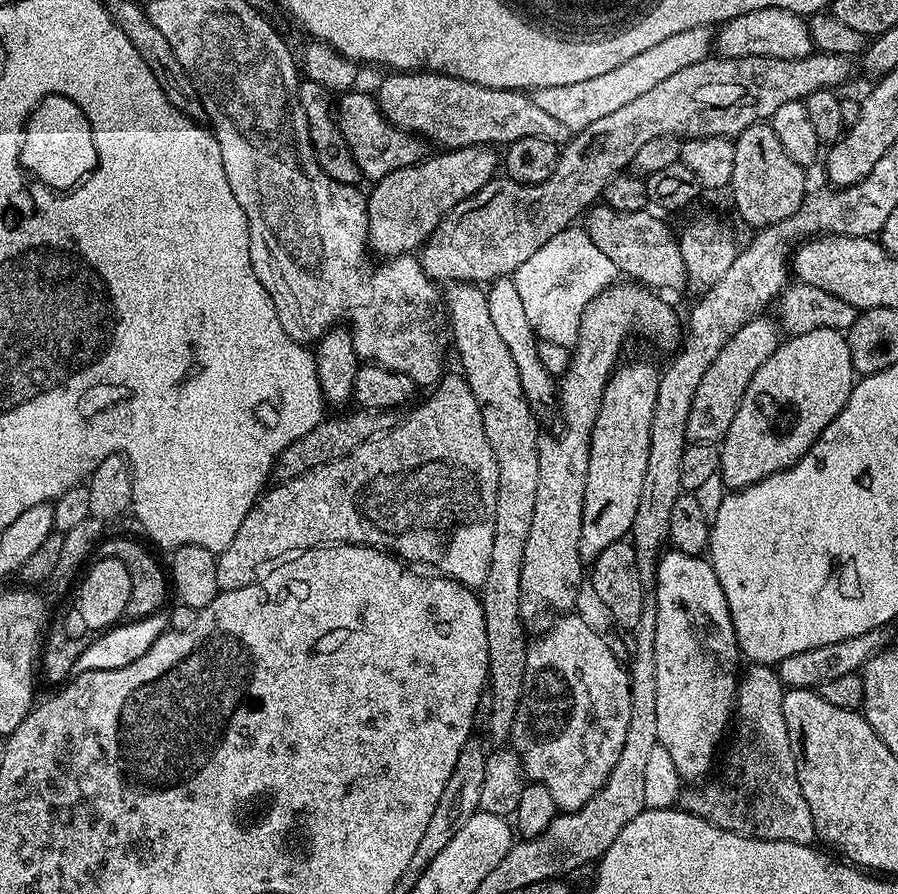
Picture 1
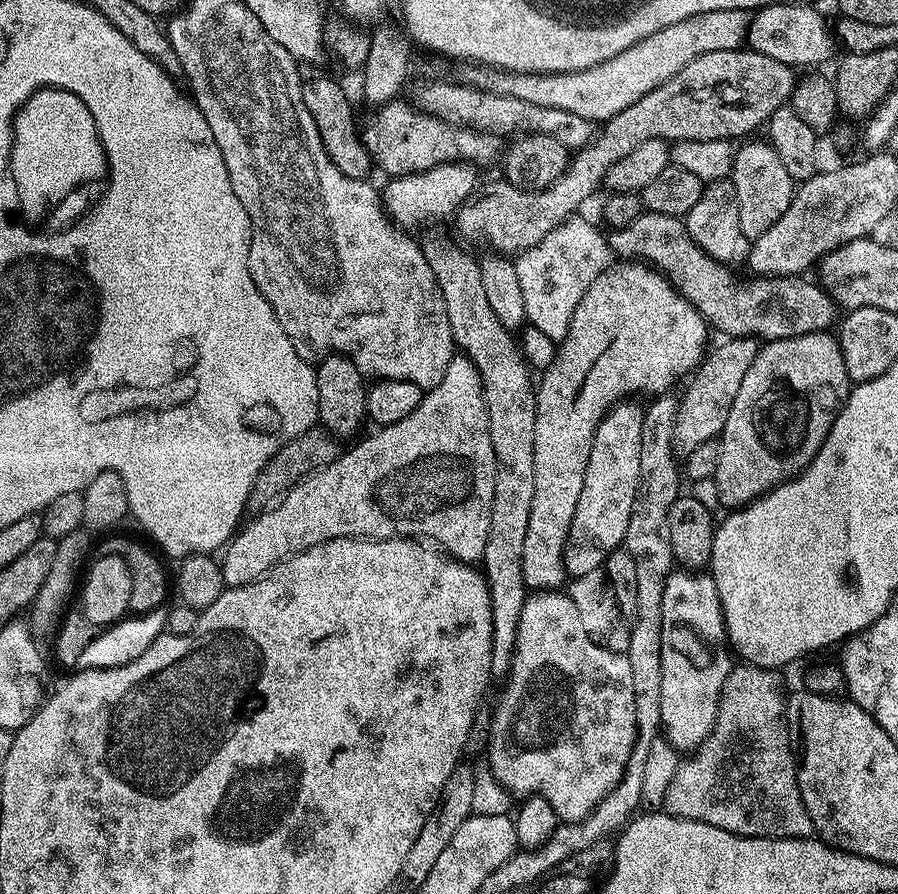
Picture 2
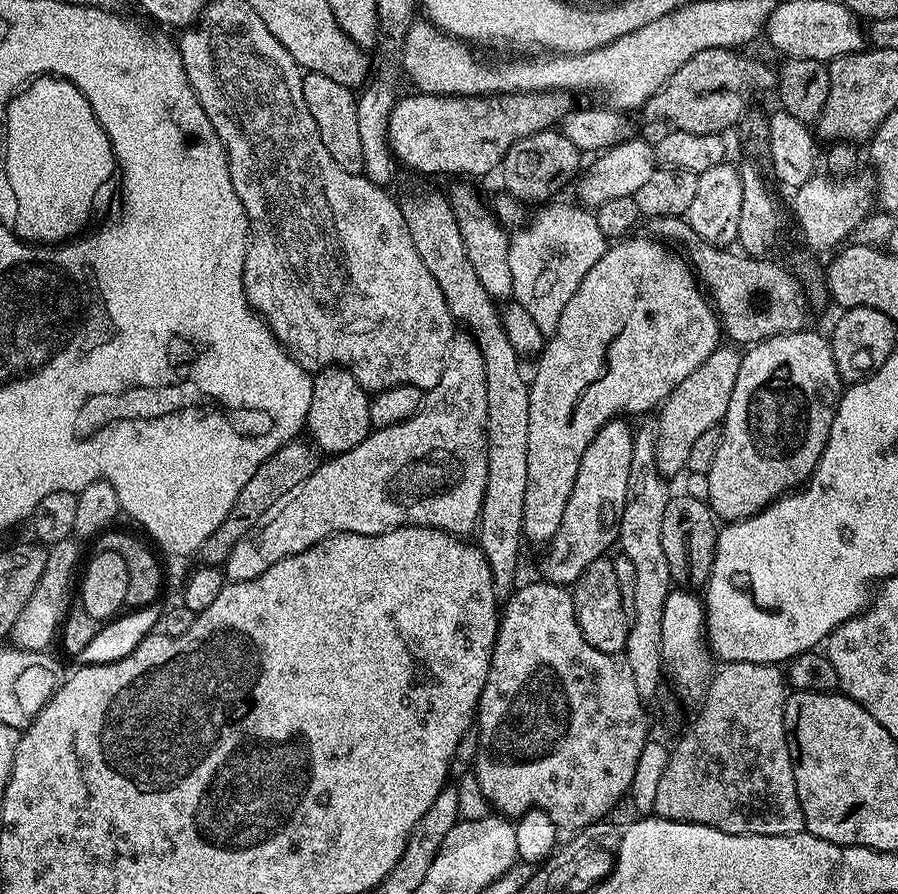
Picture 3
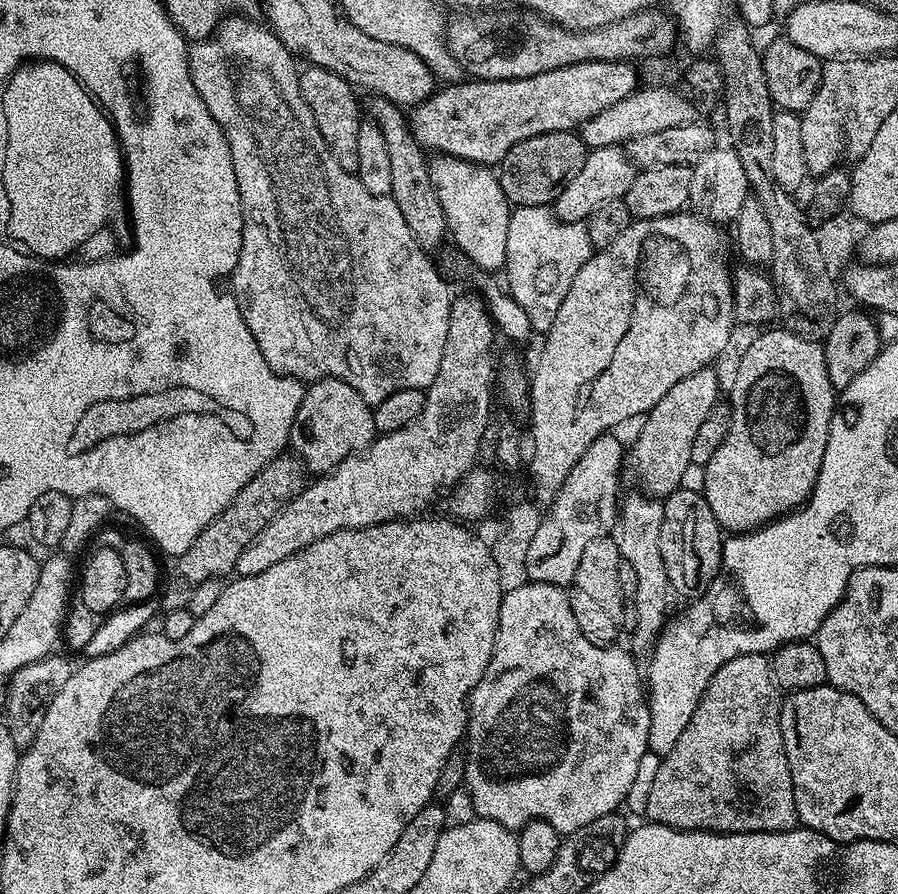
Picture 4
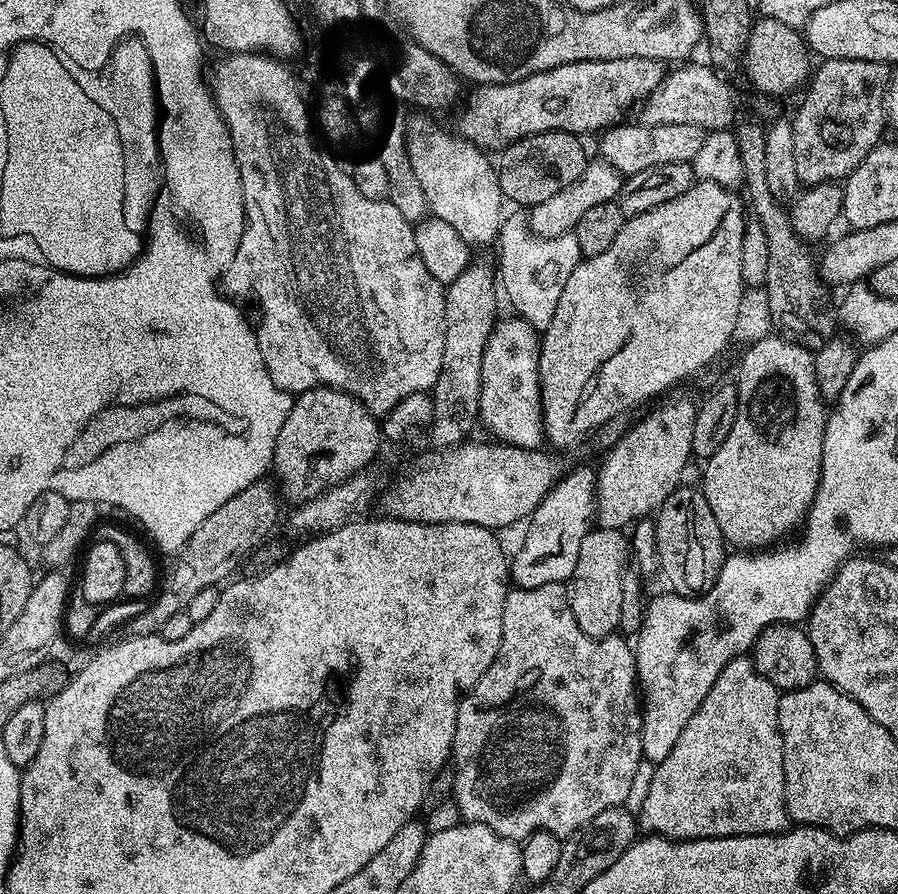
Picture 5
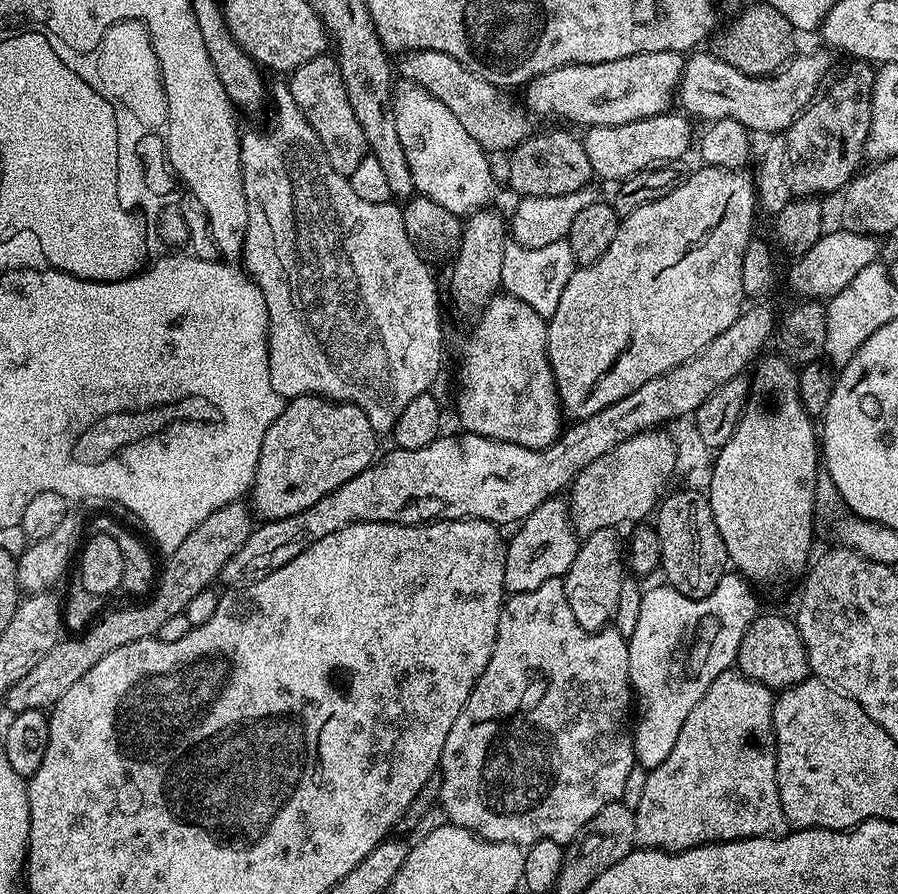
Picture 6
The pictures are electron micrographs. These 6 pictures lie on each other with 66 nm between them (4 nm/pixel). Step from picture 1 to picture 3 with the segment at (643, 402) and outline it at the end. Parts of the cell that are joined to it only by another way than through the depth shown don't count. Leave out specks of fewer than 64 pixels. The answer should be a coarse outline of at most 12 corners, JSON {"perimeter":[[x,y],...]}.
{"perimeter":[[633,429],[586,446],[540,572],[572,586],[617,543]]}

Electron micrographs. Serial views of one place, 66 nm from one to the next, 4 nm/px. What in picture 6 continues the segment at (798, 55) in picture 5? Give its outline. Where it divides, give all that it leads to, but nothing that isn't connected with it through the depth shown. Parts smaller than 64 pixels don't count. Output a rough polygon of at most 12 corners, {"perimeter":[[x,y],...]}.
{"perimeter":[[756,2],[731,17],[715,55],[747,76],[779,72],[797,33]]}

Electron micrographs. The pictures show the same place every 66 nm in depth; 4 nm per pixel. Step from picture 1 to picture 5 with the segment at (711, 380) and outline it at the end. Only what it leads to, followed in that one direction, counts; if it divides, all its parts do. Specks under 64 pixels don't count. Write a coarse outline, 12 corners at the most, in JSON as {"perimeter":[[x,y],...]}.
{"perimeter":[[676,396],[607,449],[601,528],[651,517],[693,459],[697,401]]}

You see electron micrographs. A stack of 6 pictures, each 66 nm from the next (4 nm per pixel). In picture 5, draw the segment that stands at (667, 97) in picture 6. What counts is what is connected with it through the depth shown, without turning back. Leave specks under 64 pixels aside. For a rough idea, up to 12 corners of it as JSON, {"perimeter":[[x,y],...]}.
{"perimeter":[[583,60],[473,87],[455,131],[485,150],[606,130],[666,75]]}

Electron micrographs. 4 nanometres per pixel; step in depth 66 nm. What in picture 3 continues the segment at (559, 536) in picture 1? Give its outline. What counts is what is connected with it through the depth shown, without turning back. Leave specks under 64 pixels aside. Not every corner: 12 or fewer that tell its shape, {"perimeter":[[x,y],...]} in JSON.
{"perimeter":[[685,257],[590,266],[530,376],[524,536],[551,540],[594,434],[722,340]]}

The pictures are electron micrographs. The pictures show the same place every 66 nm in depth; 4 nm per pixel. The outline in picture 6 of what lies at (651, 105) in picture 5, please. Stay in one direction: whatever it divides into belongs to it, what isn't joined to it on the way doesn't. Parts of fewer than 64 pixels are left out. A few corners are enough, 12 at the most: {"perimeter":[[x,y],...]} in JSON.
{"perimeter":[[711,51],[684,61],[678,104],[780,134],[816,99],[833,53],[747,76]]}

